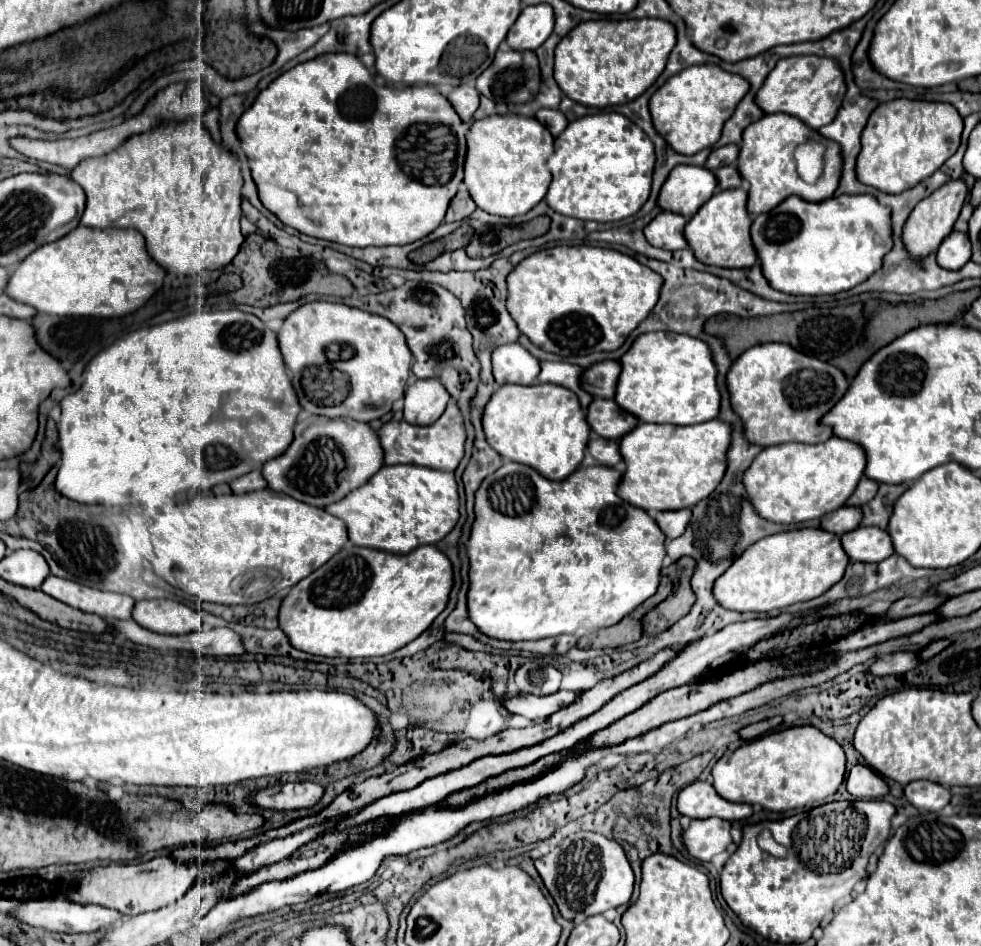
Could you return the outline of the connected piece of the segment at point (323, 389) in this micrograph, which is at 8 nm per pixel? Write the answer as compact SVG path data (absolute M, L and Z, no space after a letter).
M312 301L304 303L286 317L282 329L278 331L278 345L284 357L284 365L292 373L292 387L298 395L298 401L310 415L326 415L332 419L350 417L354 421L370 423L386 415L392 403L404 397L412 353L408 351L404 333L388 319L342 303Z

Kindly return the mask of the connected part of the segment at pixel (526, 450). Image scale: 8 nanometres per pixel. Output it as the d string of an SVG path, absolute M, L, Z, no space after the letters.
M500 385L482 413L488 445L504 459L524 463L550 481L566 479L584 457L590 429L576 395L560 385Z

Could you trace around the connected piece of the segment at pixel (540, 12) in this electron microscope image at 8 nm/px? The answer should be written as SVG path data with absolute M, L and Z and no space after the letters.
M540 3L524 7L514 27L508 31L506 45L514 51L536 51L554 29L554 11L550 5Z

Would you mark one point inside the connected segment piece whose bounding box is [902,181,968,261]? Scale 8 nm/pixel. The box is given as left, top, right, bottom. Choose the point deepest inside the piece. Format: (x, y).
(932, 220)

